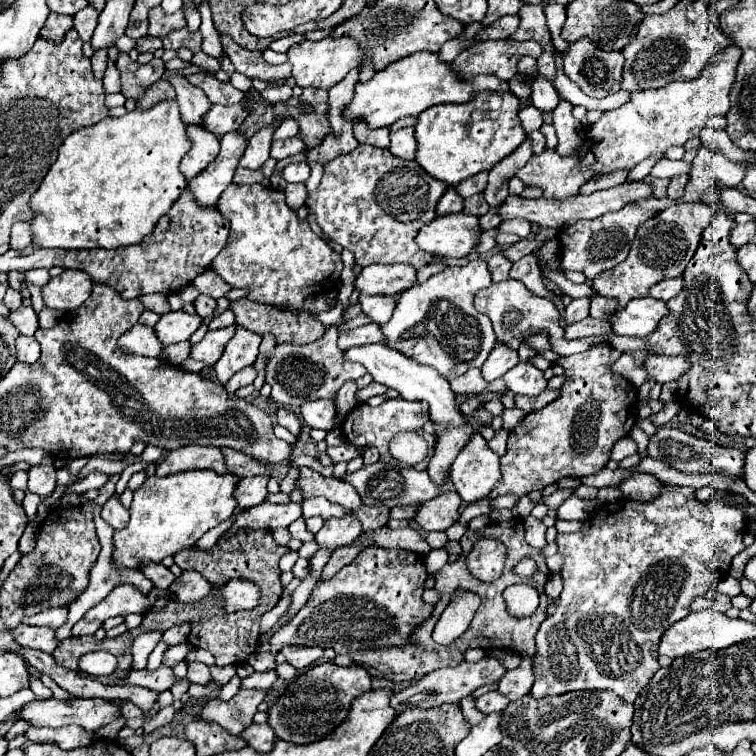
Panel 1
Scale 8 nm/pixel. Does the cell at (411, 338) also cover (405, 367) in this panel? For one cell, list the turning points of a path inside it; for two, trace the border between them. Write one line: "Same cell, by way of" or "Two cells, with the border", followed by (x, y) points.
Two cells, with the border (382, 343), (392, 350), (404, 353), (404, 356), (409, 356), (412, 360), (417, 360), (420, 364), (432, 366), (449, 381)

